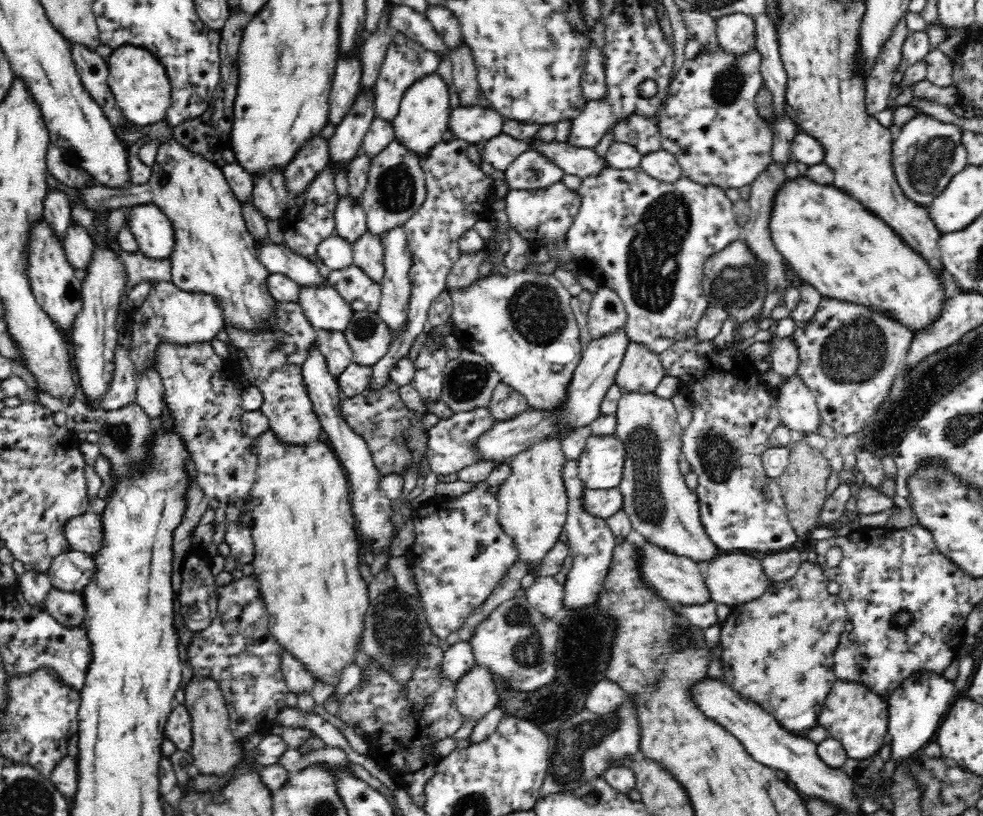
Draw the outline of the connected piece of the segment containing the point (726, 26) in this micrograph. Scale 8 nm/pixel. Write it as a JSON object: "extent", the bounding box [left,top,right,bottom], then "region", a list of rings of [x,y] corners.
{"extent":[716,13,756,55],"region":[[[732,13],[716,19],[719,48],[730,55],[745,55],[755,48],[756,25],[744,13]]]}

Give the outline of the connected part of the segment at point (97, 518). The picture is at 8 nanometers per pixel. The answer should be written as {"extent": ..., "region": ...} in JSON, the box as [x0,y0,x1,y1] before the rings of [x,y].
{"extent":[65,512,103,556],"region":[[[85,512],[77,516],[66,523],[65,535],[74,551],[94,556],[103,547],[102,515]]]}

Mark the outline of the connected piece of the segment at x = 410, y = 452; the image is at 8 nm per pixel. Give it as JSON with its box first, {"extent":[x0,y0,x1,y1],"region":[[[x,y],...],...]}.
{"extent":[341,381,428,476],"region":[[[392,381],[377,393],[364,390],[354,398],[345,398],[341,402],[343,419],[354,434],[366,441],[376,470],[381,476],[398,473],[406,468],[415,468],[426,452],[428,434],[420,429],[420,416],[404,407],[398,395],[399,386]]]}

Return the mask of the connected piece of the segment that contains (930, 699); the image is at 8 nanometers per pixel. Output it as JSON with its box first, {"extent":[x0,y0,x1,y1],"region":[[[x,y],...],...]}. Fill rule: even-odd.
{"extent":[885,673,956,765],"region":[[[924,673],[923,675],[912,675],[906,679],[887,700],[888,704],[888,732],[885,737],[890,747],[892,761],[899,765],[907,762],[926,744],[934,741],[942,718],[952,706],[952,698],[956,696],[954,684],[949,682],[944,675],[936,673]]]}

